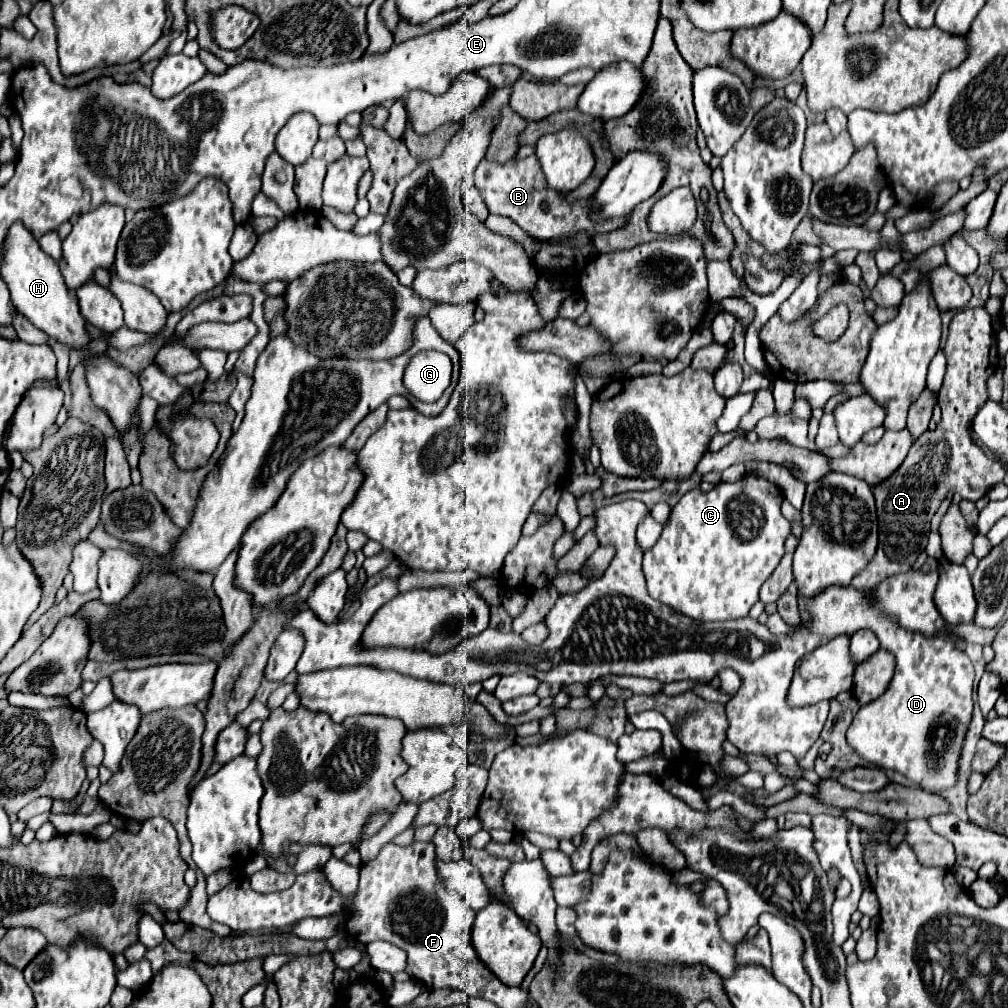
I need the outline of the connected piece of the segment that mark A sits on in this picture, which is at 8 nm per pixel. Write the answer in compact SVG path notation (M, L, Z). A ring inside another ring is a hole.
M964 308L952 318L944 346L948 370L938 394L942 420L938 422L936 430L926 430L914 440L906 460L888 480L872 486L878 508L880 542L876 556L852 580L854 588L876 588L884 578L910 570L918 554L926 548L930 518L948 494L960 494L964 500L976 502L994 484L1004 480L1004 464L1000 460L988 458L970 434L972 416L976 416L978 408L988 400L986 380L998 366L998 348L994 336L992 318L984 308Z

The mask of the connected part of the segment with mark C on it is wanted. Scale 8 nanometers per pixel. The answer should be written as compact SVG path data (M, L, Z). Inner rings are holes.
M746 474L744 478L736 480L736 482L720 482L716 484L710 492L702 494L698 488L696 490L690 490L686 492L670 510L670 516L666 520L666 524L662 526L662 534L658 538L658 542L648 548L644 552L644 560L642 560L642 572L644 572L644 578L646 578L646 588L648 588L648 594L662 602L662 604L668 604L670 608L674 608L676 612L682 612L684 616L690 616L694 620L700 620L700 622L716 622L716 620L736 620L736 618L744 618L748 616L750 608L754 606L754 602L758 600L758 590L760 586L766 582L766 578L772 574L772 570L778 566L780 558L784 556L784 540L790 536L790 522L782 516L780 512L780 504L784 502L784 494L778 486L774 486L772 482L764 480L764 478L758 478L758 476L752 476L752 474Z

